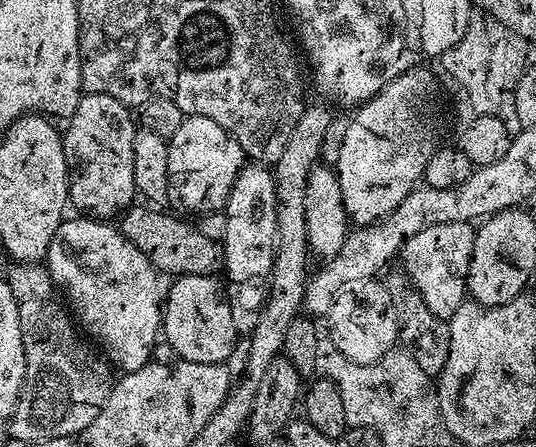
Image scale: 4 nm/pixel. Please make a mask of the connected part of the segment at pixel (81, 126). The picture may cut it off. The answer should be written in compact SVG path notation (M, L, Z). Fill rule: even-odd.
M84 92L66 125L62 134L70 204L88 217L118 218L137 197L133 179L133 135L137 121L132 110L113 99L113 95Z

